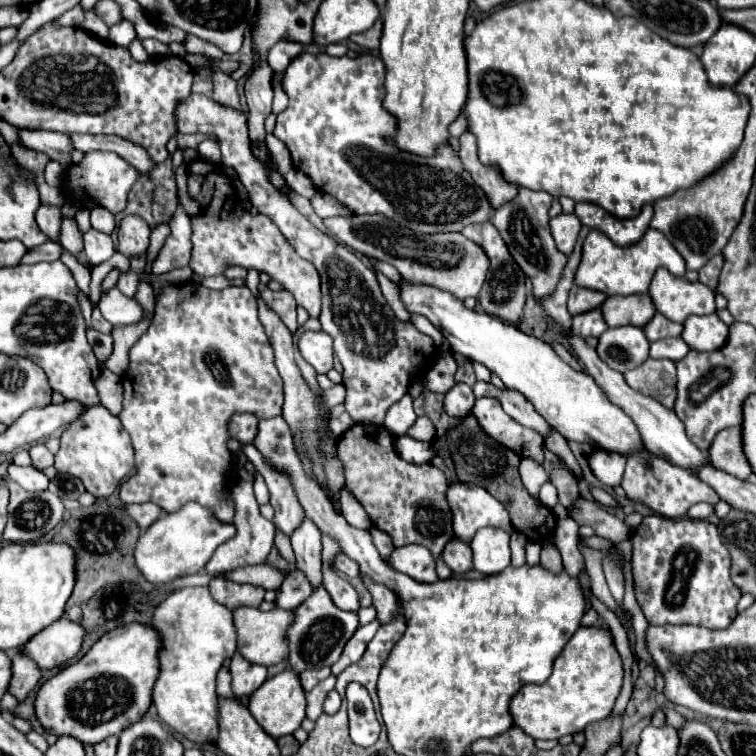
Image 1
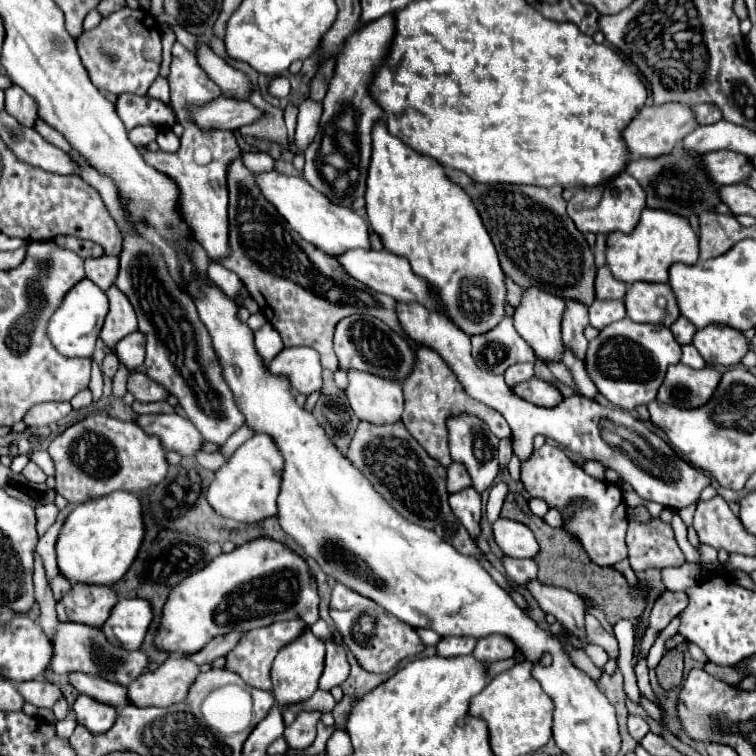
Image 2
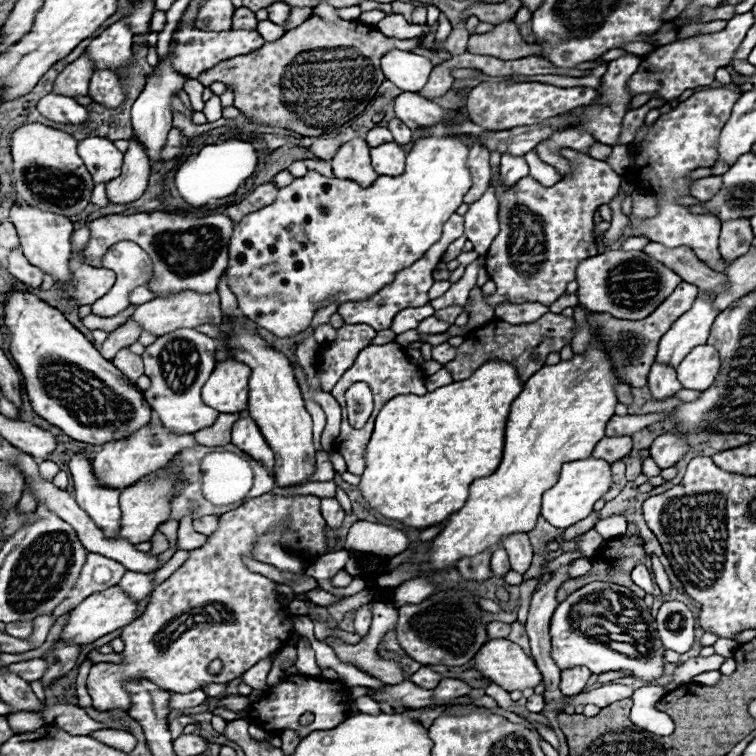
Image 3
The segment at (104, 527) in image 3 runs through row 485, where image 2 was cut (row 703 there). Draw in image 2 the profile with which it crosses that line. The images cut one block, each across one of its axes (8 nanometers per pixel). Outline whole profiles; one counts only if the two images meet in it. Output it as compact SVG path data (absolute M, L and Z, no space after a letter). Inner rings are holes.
M80 694L72 706L74 714L76 714L76 722L82 724L84 728L88 728L92 734L102 734L106 732L114 720L116 720L116 708L106 706L96 702L94 698Z

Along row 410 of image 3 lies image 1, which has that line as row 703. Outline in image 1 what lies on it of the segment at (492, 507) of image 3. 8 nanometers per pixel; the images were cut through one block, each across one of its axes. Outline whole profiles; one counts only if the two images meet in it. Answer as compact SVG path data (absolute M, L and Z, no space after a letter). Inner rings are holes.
M598 626L578 628L578 632L564 646L562 654L556 658L550 678L544 684L526 684L514 694L514 698L510 702L512 720L518 728L522 728L522 732L526 732L534 740L538 740L538 738L540 740L558 740L566 734L582 732L586 728L586 724L604 720L610 716L614 702L622 688L622 676L624 676L622 660L620 660L620 654L618 654L610 634L606 634Z

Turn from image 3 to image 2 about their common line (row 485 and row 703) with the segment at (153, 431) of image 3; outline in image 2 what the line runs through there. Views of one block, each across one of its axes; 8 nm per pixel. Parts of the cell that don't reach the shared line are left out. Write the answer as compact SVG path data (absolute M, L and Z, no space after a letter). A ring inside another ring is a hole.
M82 672L70 674L70 684L80 694L86 694L86 696L90 696L102 704L108 704L112 708L130 706L128 696L126 696L128 688L122 684L114 684L110 680L102 680L100 676L90 676L90 674L82 674Z

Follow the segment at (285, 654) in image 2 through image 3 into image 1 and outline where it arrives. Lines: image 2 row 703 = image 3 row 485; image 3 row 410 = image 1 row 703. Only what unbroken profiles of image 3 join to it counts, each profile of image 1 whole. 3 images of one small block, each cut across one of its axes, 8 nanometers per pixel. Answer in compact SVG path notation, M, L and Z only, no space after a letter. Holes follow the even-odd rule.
M284 670L276 674L274 678L266 680L252 696L250 696L250 706L248 710L256 718L256 722L272 736L280 738L286 734L292 734L294 730L300 728L302 720L306 718L306 694L300 684L300 678L292 670Z

